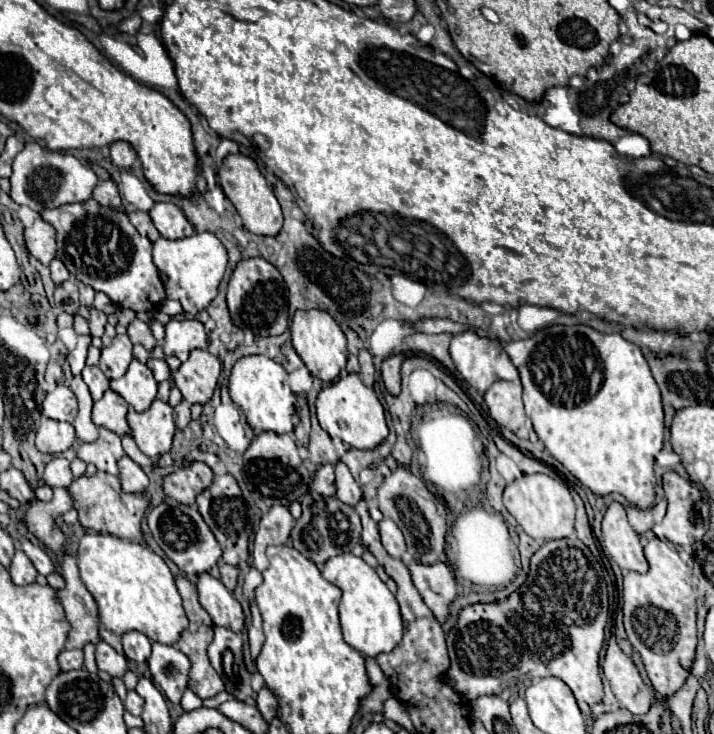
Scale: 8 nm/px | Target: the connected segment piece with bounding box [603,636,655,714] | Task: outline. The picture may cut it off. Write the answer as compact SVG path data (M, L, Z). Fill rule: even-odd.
M611 636L607 644L607 654L603 662L603 674L611 684L615 698L631 712L631 714L645 714L655 698L655 692L643 684L641 674L633 660L617 646L615 638Z

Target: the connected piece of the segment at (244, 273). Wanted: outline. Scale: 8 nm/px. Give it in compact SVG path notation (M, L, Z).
M261 256L241 260L229 280L227 290L227 304L231 310L233 324L241 330L251 330L255 336L275 336L283 334L287 328L287 296L289 290L281 272Z

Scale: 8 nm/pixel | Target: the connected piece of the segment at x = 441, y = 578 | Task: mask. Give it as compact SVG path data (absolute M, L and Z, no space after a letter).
M411 560L407 568L411 572L413 584L419 590L421 598L435 614L435 618L443 622L449 612L449 602L457 596L453 572L443 562L423 564L419 560Z

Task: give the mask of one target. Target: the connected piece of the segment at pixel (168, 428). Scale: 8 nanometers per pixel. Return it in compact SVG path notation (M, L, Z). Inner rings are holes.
M155 400L145 412L135 412L129 408L127 422L131 428L131 438L145 456L159 456L171 448L175 434L175 424L171 424L171 406L167 402Z

